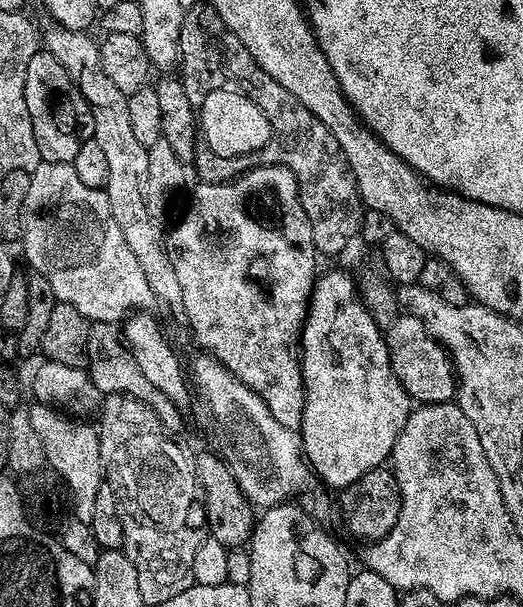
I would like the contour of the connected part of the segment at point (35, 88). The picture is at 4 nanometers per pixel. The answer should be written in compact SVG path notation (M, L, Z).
M38 49L35 57L31 57L31 65L27 65L25 92L42 160L46 163L72 163L75 153L79 153L81 146L93 137L93 110L81 96L74 76L63 69L49 51Z

